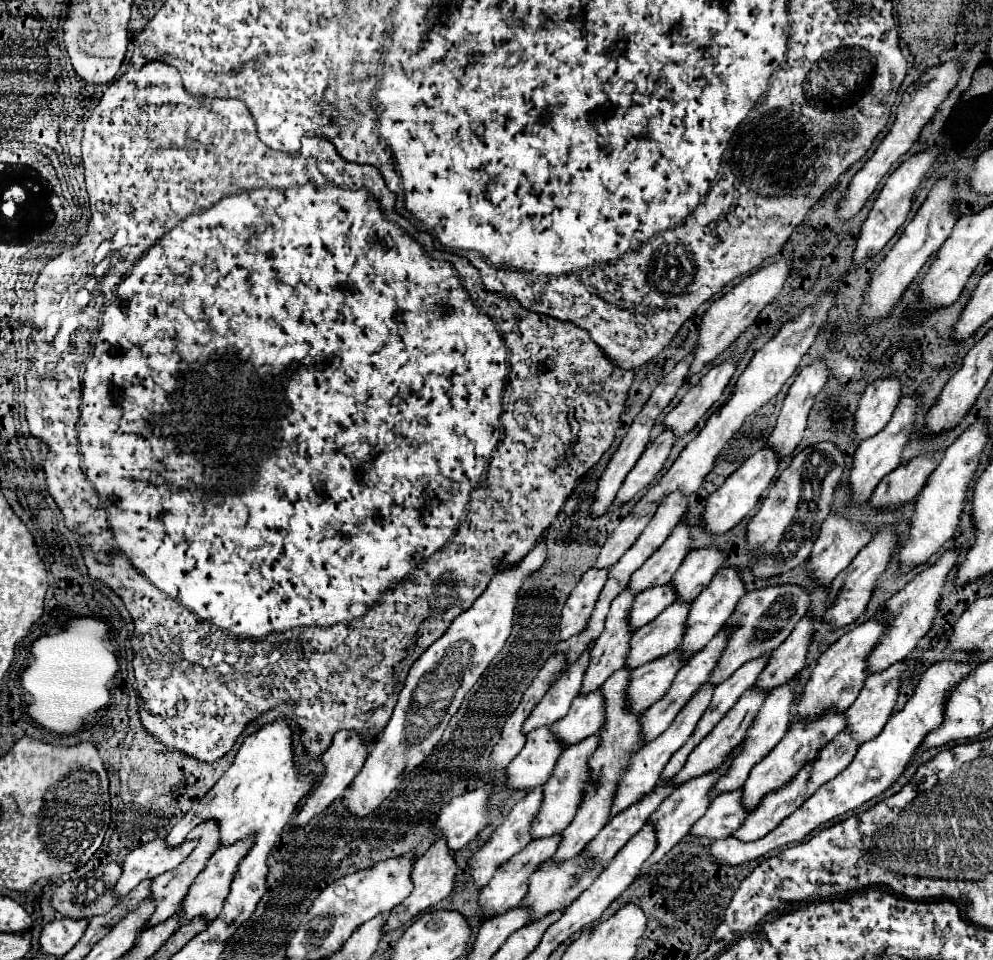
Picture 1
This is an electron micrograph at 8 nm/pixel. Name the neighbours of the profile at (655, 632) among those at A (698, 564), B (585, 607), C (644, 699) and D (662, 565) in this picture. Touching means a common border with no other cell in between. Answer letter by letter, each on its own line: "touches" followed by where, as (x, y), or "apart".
A: touches (683, 601)
B: apart
C: touches (655, 660)
D: apart

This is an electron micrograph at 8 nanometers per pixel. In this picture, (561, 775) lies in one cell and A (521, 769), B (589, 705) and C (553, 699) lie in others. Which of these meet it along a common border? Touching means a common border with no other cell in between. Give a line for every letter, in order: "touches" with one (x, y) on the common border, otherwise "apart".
A: touches (553, 769)
B: touches (580, 741)
C: apart

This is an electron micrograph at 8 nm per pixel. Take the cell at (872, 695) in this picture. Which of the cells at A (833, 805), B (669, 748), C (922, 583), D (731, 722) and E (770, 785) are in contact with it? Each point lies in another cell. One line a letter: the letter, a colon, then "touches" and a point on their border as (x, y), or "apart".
A: touches (878, 733)
B: apart
C: touches (886, 669)
D: apart
E: touches (845, 720)

